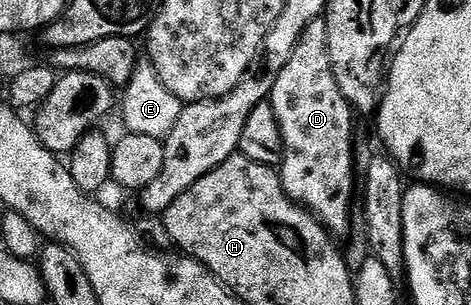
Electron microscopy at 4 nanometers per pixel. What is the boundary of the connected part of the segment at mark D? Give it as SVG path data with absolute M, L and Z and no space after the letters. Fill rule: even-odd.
M324 18L311 21L303 29L303 37L291 53L291 61L283 65L275 85L269 91L267 102L273 107L274 117L281 130L281 157L279 174L281 188L294 203L312 213L330 236L345 235L349 231L349 218L353 215L353 119L355 112L343 97L335 81L327 45L327 25Z

